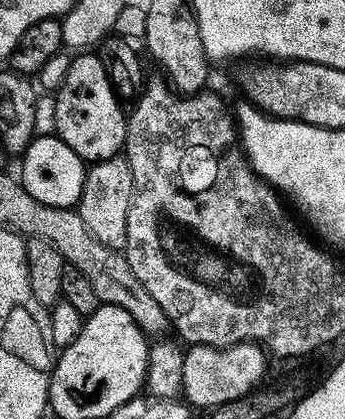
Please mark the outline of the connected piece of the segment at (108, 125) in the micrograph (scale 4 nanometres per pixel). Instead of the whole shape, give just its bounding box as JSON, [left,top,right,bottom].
[54,51,128,163]

